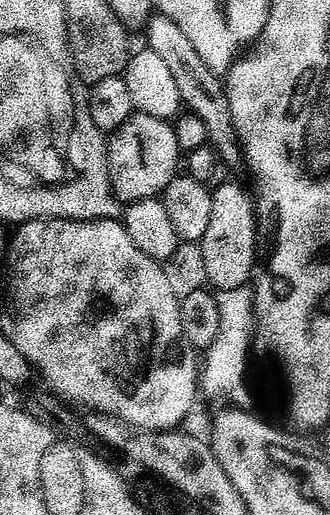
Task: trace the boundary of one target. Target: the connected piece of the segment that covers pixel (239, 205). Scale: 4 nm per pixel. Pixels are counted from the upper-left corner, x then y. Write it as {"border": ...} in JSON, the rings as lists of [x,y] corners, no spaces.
{"border":[[[226,182],[219,190],[213,191],[211,220],[200,243],[201,273],[206,274],[207,280],[211,282],[209,285],[218,292],[243,289],[256,270],[254,253],[258,250],[260,223],[256,217],[255,199],[248,190],[247,194],[244,187],[234,182]]]}

